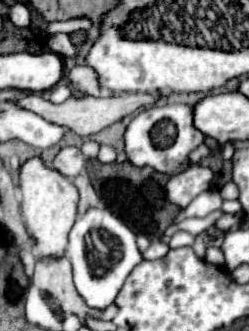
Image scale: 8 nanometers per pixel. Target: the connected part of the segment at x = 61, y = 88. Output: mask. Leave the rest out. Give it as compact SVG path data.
M59 82L57 86L53 86L53 88L51 88L49 92L45 92L43 96L45 96L47 100L51 100L51 102L59 104L59 102L65 102L65 100L67 100L67 94L71 94L69 86L67 86L65 82Z

